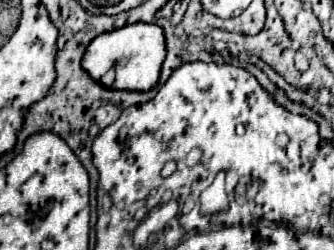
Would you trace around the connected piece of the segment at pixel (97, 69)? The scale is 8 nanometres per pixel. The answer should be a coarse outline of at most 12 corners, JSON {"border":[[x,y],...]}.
{"border":[[138,22],[94,38],[82,66],[110,88],[146,92],[166,58],[164,30]]}

